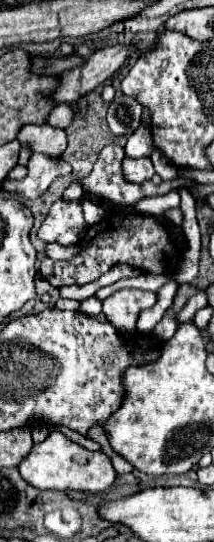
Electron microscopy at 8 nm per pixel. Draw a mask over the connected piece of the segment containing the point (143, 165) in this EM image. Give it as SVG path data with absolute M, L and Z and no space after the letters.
M126 156L122 162L124 178L132 184L144 184L154 176L154 166L150 158L130 158Z

